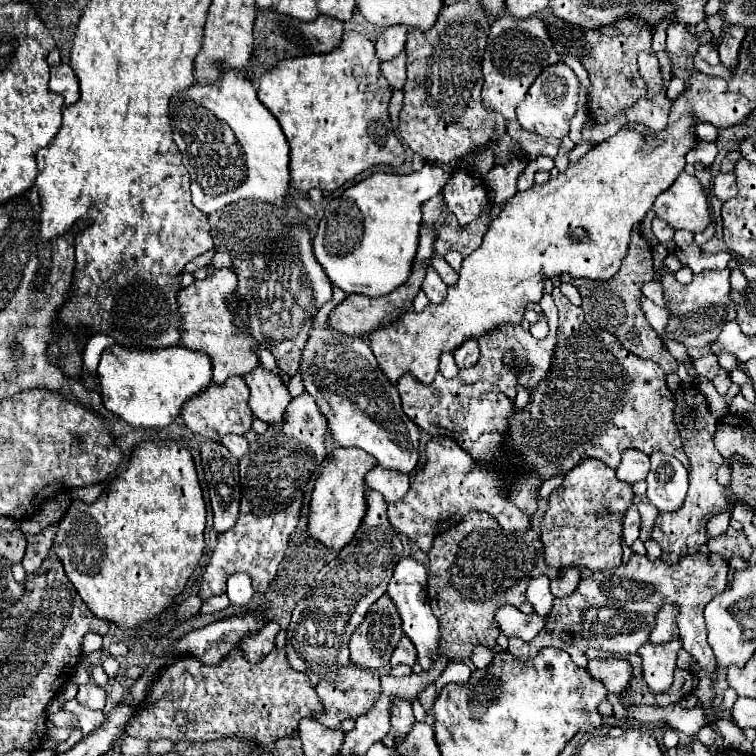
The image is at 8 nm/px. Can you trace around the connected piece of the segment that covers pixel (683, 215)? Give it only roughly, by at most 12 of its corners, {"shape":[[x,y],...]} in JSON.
{"shape":[[680,173],[654,213],[674,229],[704,231],[712,221],[696,175]]}

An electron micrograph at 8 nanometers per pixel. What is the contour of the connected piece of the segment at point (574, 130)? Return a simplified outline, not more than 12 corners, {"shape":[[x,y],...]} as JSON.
{"shape":[[580,84],[577,111],[570,120],[568,136],[581,143],[581,131],[587,120],[587,99]]}

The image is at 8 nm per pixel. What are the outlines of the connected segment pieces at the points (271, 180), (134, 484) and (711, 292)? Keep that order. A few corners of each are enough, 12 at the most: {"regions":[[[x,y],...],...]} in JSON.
{"regions":[[[242,71],[170,99],[192,205],[282,205],[288,143]],[[142,441],[54,551],[92,613],[132,629],[202,557],[190,451]],[[730,269],[662,273],[662,341],[710,347],[736,317]]]}

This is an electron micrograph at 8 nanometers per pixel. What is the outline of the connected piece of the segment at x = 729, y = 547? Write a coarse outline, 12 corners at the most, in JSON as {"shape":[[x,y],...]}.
{"shape":[[732,527],[720,537],[708,539],[712,553],[724,559],[740,555],[750,559],[750,547],[744,531]]}

